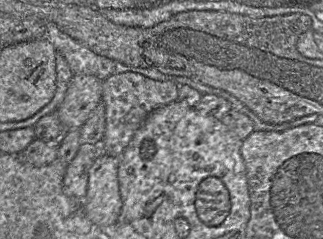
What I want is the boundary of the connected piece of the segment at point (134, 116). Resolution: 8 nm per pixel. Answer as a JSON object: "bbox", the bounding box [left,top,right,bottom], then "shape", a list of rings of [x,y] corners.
{"bbox":[102,73,179,158],"shape":[[[136,73],[113,74],[103,81],[102,102],[105,106],[103,153],[120,158],[136,131],[148,115],[161,106],[178,100],[179,85],[171,80],[155,81]]]}

